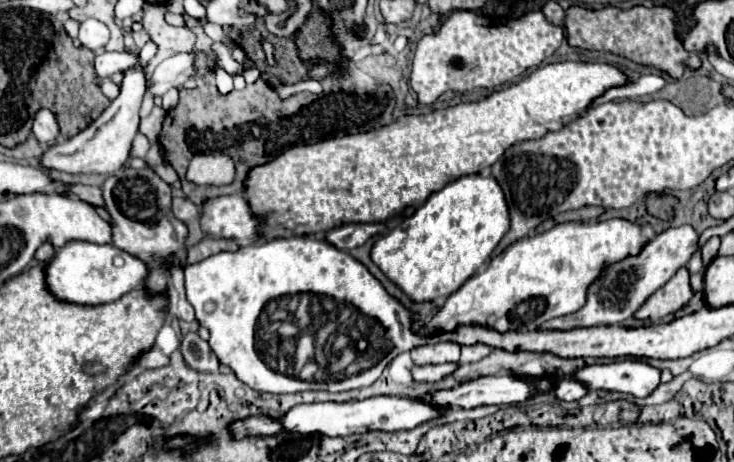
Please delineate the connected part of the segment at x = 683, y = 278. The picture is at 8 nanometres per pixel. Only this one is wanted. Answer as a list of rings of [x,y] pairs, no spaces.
[[[679,268],[677,274],[659,288],[653,296],[647,298],[647,302],[637,310],[635,318],[639,320],[659,320],[667,314],[677,312],[681,306],[685,306],[693,296],[691,284],[689,284],[689,272],[687,268]]]

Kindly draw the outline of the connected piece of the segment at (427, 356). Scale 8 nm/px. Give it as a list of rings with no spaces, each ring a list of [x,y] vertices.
[[[437,342],[437,344],[417,346],[417,348],[411,350],[411,360],[413,360],[415,366],[459,362],[459,344],[455,344],[455,342]]]

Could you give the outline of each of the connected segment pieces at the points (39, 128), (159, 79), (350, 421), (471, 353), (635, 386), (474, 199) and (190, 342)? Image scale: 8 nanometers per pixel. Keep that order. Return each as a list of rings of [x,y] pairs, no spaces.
[[[41,108],[37,110],[35,118],[33,118],[33,136],[41,142],[41,144],[49,144],[53,146],[55,144],[55,138],[59,134],[59,126],[53,118],[53,112],[49,108]]]
[[[185,52],[185,54],[175,54],[157,64],[149,84],[151,96],[163,96],[169,88],[183,86],[183,82],[195,74],[193,58],[195,56],[191,52]]]
[[[373,396],[369,400],[357,402],[319,402],[319,404],[299,404],[291,408],[281,420],[271,420],[269,416],[253,416],[247,420],[239,420],[231,424],[231,432],[235,438],[243,438],[247,434],[253,436],[273,436],[275,432],[299,432],[299,434],[325,434],[325,436],[349,436],[349,434],[365,434],[371,430],[381,432],[397,432],[397,430],[413,430],[433,418],[443,416],[447,408],[427,404],[425,400],[417,398],[397,398],[397,396]]]
[[[473,344],[473,346],[461,346],[461,364],[469,364],[469,362],[477,362],[481,358],[485,358],[491,352],[491,348],[487,344]]]
[[[621,360],[601,366],[585,366],[567,378],[579,380],[589,388],[617,390],[645,398],[659,386],[661,370],[641,360]]]
[[[471,174],[431,194],[429,200],[413,216],[401,220],[401,224],[389,230],[389,234],[377,238],[371,248],[371,258],[381,268],[381,272],[393,284],[397,284],[413,302],[433,302],[449,296],[469,276],[473,276],[481,268],[481,264],[485,264],[485,260],[495,250],[499,240],[505,236],[507,228],[509,228],[507,204],[503,200],[503,192],[499,184],[495,184],[491,176],[483,178],[479,174]]]
[[[189,332],[183,336],[181,353],[185,358],[185,364],[197,372],[217,372],[217,368],[219,368],[217,356],[211,352],[209,344],[205,340],[201,340],[195,332]]]

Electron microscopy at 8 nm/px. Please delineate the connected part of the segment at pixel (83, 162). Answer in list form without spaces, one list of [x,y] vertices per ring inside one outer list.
[[[147,42],[141,52],[139,52],[139,62],[137,66],[129,68],[123,74],[121,86],[119,86],[119,96],[111,100],[111,104],[103,110],[103,114],[93,120],[85,130],[81,130],[77,136],[67,140],[65,144],[57,144],[49,148],[43,154],[43,166],[55,168],[55,170],[65,170],[65,172],[83,172],[83,174],[115,174],[121,170],[121,166],[129,158],[129,148],[131,142],[137,134],[139,126],[139,106],[143,100],[143,94],[147,90],[147,80],[145,80],[145,68],[149,60],[157,54],[157,44]]]

